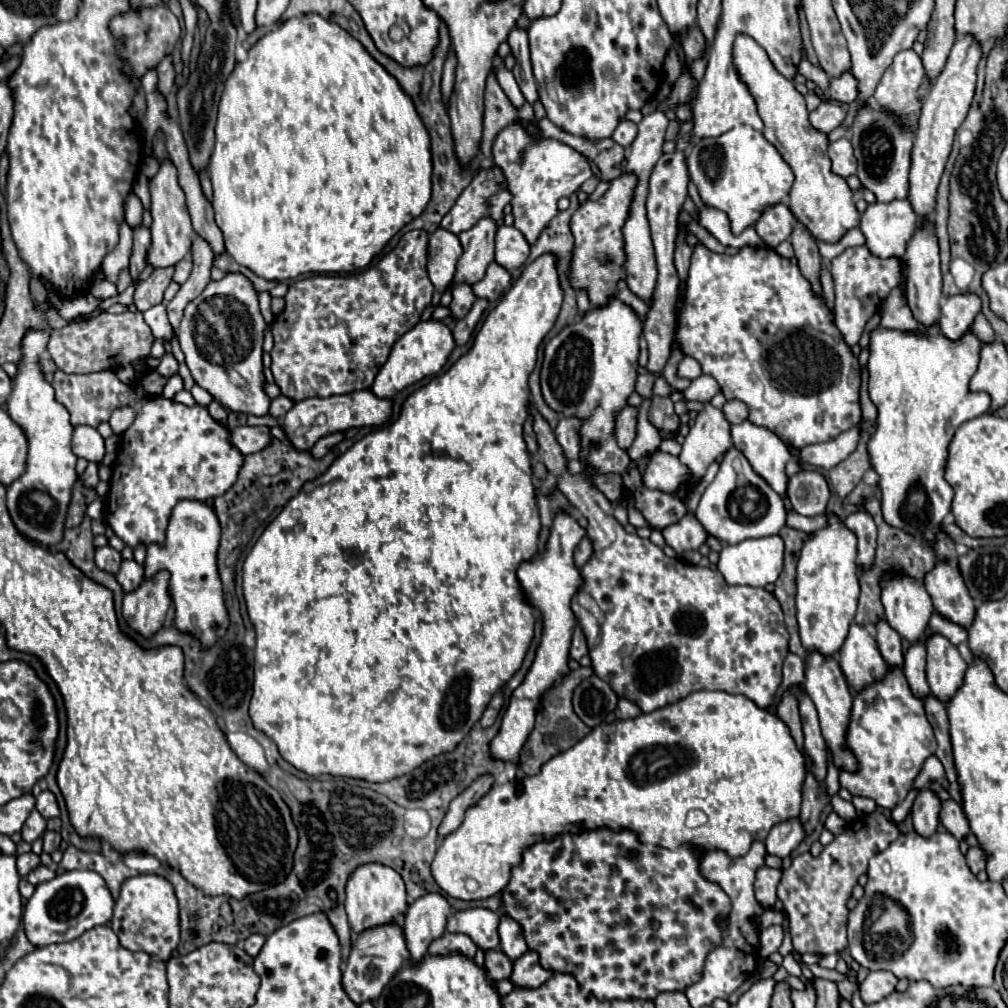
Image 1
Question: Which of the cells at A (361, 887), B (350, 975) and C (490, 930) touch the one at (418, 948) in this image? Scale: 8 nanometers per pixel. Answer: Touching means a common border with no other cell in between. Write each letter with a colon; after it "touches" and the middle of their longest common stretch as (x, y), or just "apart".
A: touches (405, 913)
B: touches (405, 942)
C: touches (447, 919)

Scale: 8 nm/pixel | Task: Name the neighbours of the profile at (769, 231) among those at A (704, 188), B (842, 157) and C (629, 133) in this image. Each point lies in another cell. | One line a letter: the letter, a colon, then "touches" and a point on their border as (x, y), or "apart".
A: touches (767, 208)
B: apart
C: apart

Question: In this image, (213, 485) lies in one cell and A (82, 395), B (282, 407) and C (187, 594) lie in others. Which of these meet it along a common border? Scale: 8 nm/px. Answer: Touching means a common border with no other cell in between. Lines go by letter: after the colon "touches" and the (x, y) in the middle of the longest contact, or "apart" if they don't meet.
A: touches (147, 399)
B: apart
C: touches (170, 518)

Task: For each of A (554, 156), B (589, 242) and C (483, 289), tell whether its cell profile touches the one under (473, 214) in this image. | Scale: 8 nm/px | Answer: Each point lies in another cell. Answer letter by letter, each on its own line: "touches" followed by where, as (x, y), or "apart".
A: touches (506, 181)
B: apart
C: apart

